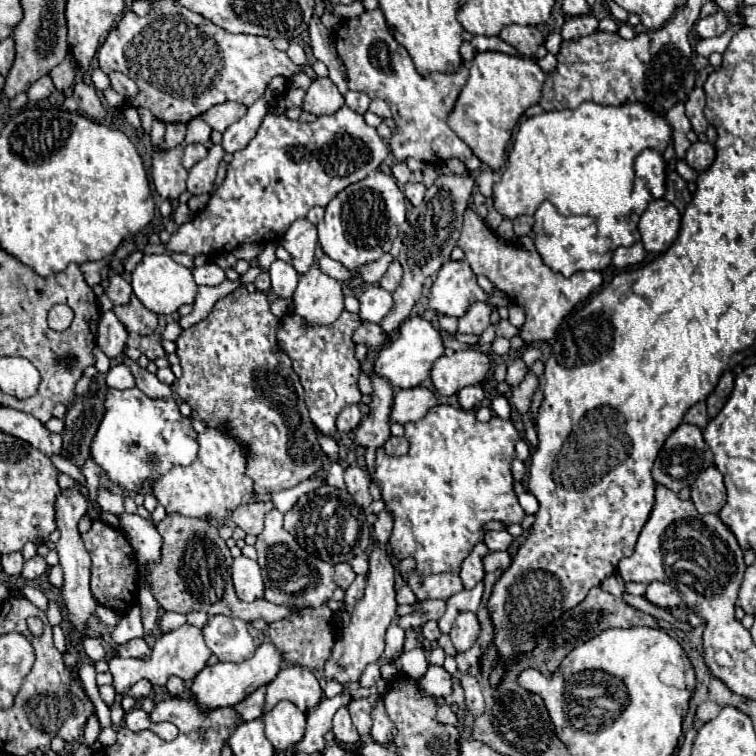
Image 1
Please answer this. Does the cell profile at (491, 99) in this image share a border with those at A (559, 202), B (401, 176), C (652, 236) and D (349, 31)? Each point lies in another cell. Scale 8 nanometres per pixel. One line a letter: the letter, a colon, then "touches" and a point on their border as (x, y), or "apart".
A: touches (510, 144)
B: apart
C: apart
D: touches (452, 108)

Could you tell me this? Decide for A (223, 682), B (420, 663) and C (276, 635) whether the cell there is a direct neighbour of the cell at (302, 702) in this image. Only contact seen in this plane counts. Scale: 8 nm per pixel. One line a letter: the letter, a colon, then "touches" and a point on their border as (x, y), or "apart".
A: touches (275, 677)
B: apart
C: touches (300, 666)

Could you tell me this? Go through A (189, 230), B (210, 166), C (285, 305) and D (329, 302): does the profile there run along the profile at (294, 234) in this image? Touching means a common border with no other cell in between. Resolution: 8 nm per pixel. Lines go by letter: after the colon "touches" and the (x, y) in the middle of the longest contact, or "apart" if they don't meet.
A: touches (289, 227)
B: apart
C: apart
D: touches (307, 269)

